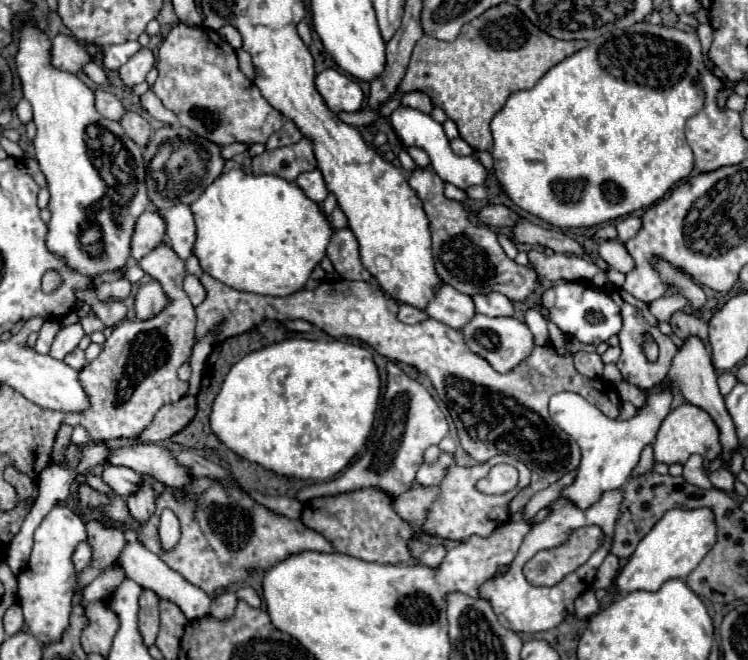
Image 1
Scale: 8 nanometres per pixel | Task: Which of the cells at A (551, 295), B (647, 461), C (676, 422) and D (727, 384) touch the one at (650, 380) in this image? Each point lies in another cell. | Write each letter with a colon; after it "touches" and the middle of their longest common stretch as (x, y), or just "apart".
A: touches (617, 307)
B: apart
C: apart
D: apart

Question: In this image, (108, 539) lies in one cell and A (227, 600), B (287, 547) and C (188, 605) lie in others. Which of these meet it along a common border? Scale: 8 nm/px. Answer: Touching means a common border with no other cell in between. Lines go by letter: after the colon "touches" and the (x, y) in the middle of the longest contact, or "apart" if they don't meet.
A: apart
B: touches (111, 525)
C: touches (120, 553)

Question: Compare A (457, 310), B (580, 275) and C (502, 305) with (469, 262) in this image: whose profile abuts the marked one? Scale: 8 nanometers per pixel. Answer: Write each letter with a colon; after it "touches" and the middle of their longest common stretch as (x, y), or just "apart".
A: touches (457, 289)
B: touches (534, 270)
C: touches (497, 291)

